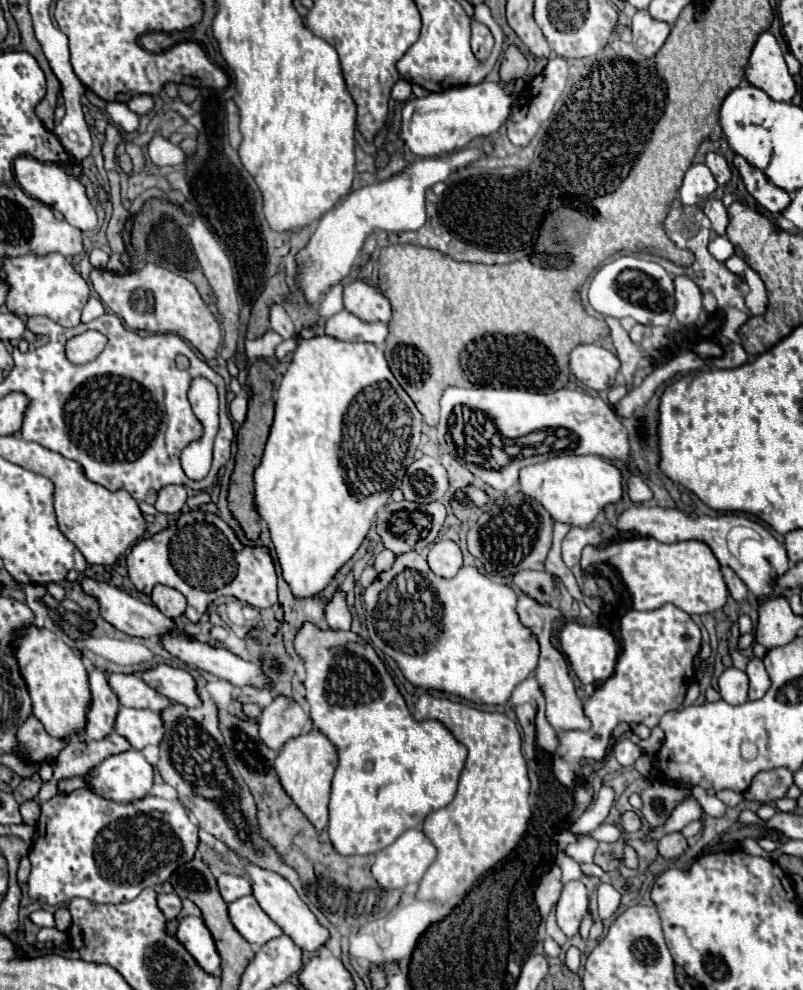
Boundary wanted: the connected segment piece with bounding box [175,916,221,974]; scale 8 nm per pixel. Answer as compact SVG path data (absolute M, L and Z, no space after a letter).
M185 916L177 926L175 938L179 940L179 944L183 944L183 948L187 948L187 952L191 952L195 962L207 974L219 972L221 960L215 950L213 936L209 934L207 926L203 924L203 920L199 916Z

